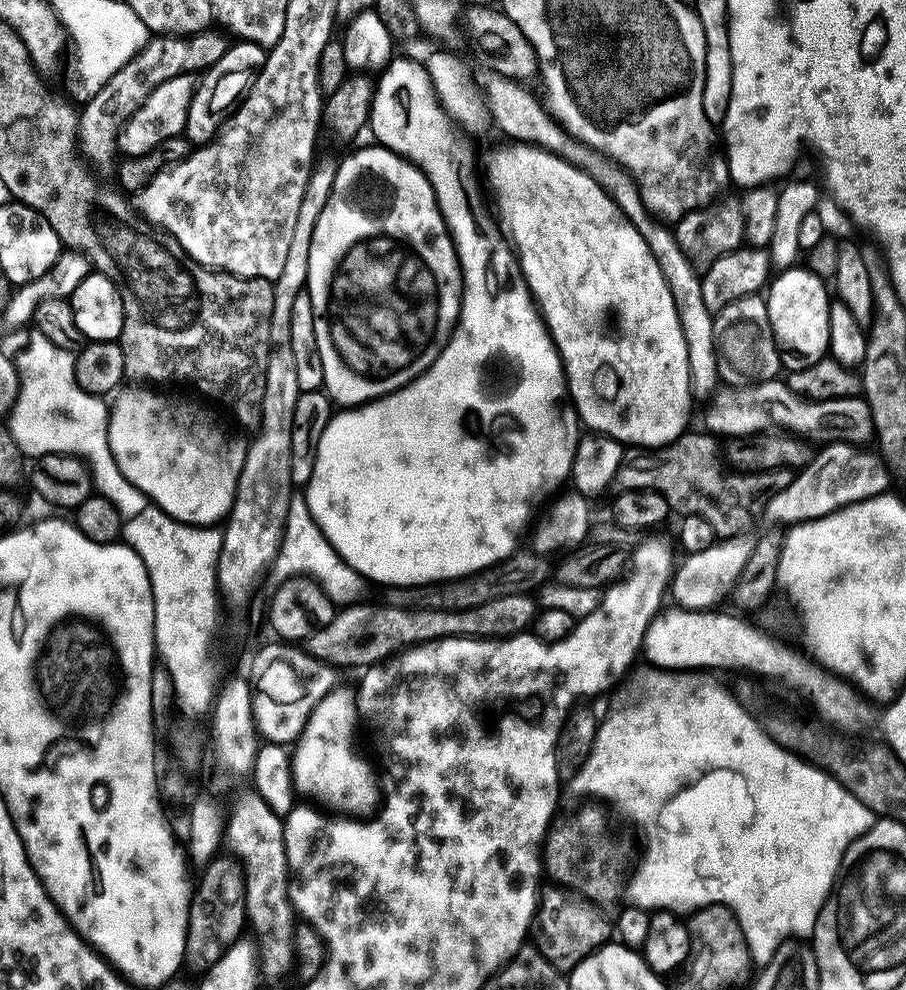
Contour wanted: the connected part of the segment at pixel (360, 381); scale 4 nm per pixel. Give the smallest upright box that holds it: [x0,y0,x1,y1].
[306,146,464,409]

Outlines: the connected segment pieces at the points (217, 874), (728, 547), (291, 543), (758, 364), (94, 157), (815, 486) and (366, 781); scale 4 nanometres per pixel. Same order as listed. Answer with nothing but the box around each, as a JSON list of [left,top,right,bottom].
[[182,854,246,970],[670,534,757,610],[270,495,370,606],[713,295,781,389],[78,30,229,167],[763,442,889,526],[291,686,382,818]]

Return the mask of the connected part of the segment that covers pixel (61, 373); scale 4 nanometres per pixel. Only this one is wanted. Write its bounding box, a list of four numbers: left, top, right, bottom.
[6,330,150,521]

